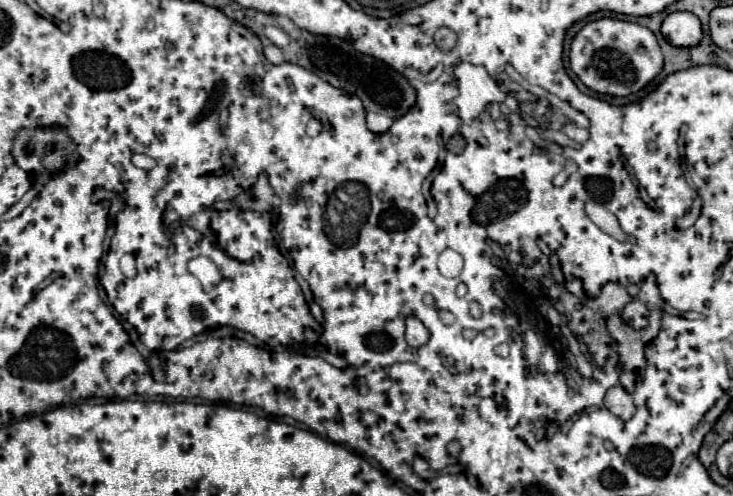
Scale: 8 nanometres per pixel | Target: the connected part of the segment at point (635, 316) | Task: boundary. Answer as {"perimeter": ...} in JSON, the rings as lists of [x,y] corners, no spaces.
{"perimeter":[[[634,301],[629,302],[621,311],[624,321],[634,329],[645,328],[648,325],[649,309],[645,306],[645,312],[642,312],[642,306]]]}

